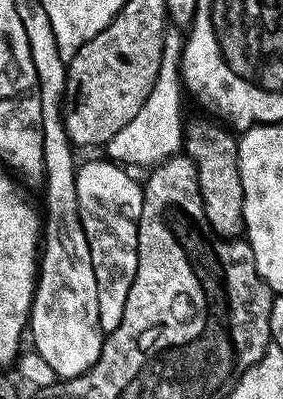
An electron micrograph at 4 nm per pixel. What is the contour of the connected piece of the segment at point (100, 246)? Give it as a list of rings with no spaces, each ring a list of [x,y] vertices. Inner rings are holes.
[[[109,158],[90,159],[76,170],[76,201],[84,233],[88,237],[88,249],[92,253],[92,269],[96,269],[96,301],[100,301],[100,329],[103,333],[112,333],[124,317],[124,301],[128,301],[128,289],[136,277],[138,264],[138,222],[142,212],[143,184],[129,175],[125,166]]]

